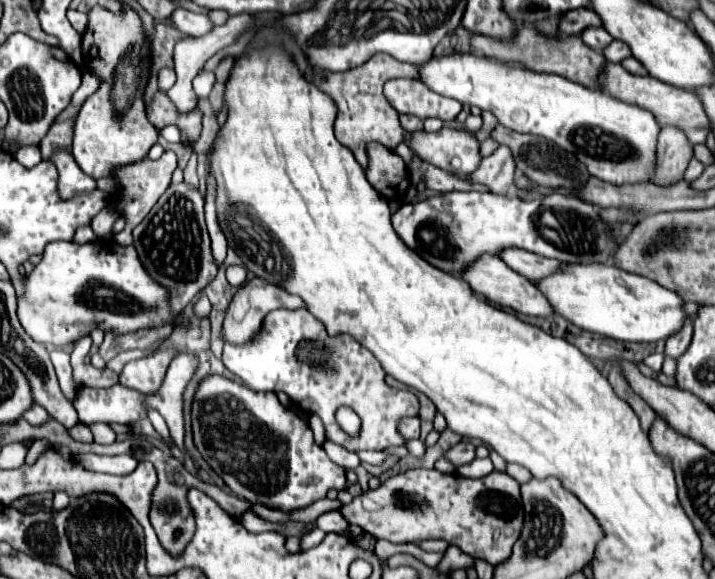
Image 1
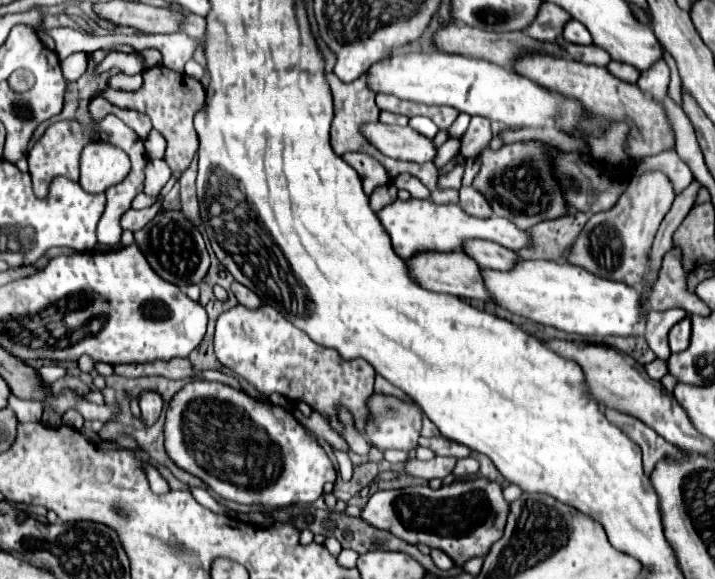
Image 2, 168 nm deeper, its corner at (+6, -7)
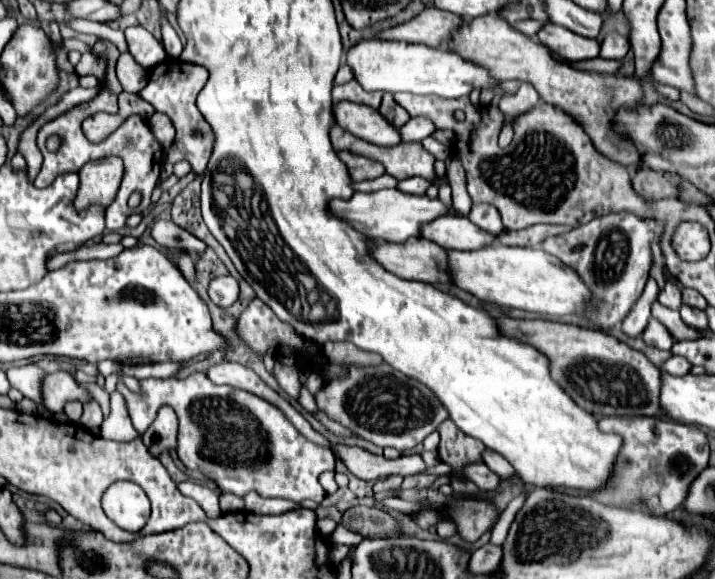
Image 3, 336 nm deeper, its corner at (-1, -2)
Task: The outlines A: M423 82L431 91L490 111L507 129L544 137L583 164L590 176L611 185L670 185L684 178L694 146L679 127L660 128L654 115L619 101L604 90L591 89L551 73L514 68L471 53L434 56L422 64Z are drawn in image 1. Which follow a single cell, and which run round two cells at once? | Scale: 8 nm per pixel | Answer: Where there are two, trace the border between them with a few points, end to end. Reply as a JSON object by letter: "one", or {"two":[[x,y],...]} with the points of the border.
{"A":{"two":[[660,128],[656,144],[657,169],[652,183]]}}

